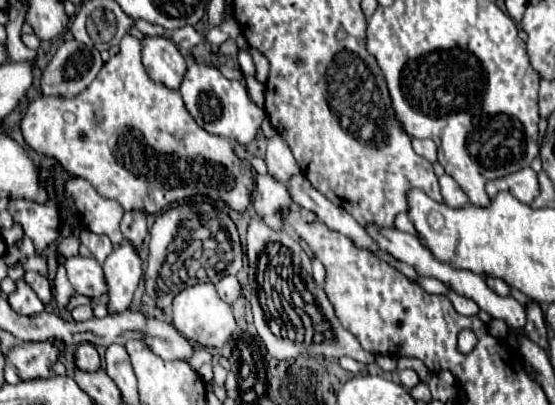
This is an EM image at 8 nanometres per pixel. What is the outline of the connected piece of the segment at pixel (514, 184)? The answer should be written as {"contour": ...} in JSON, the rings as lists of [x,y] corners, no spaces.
{"contour":[[[527,166],[519,172],[513,172],[505,178],[499,178],[499,180],[491,180],[487,182],[487,194],[489,198],[497,196],[497,192],[511,192],[519,202],[523,204],[531,204],[535,200],[535,196],[539,194],[539,182],[537,182],[537,172]]]}

